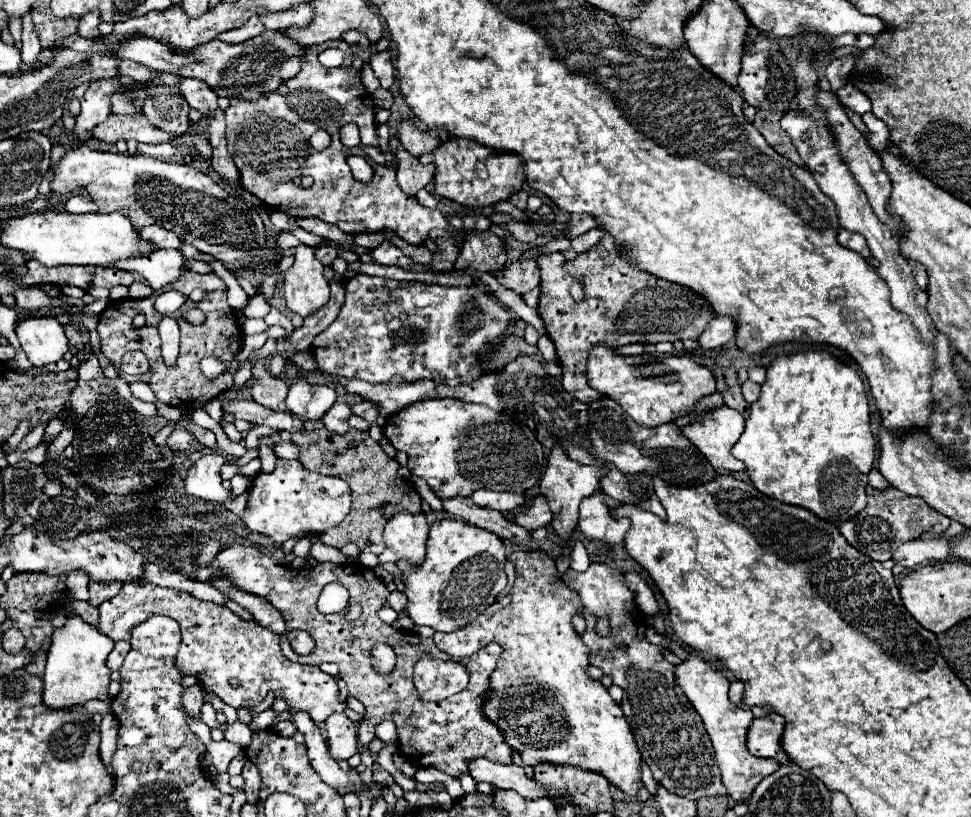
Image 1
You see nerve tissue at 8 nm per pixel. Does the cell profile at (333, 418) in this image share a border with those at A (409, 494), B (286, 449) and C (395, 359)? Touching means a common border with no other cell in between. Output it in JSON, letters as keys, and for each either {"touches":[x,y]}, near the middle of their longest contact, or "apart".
{"A":{"touches":[336,433]},"B":"apart","C":"apart"}

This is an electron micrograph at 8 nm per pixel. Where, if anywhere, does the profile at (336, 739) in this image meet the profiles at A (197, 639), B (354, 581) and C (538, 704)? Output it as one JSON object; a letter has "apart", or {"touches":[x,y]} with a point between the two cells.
{"A":{"touches":[331,715]},"B":{"touches":[357,737]},"C":"apart"}

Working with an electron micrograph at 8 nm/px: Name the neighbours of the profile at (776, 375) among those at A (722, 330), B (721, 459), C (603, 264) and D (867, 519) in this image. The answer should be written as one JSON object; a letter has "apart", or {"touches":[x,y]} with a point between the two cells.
{"A":"apart","B":{"touches":[735,443]},"C":"apart","D":{"touches":[860,510]}}

